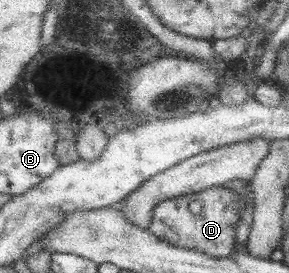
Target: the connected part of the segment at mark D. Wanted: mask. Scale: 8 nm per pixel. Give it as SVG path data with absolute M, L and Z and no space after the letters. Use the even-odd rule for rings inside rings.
M208 188L198 194L162 200L153 212L153 220L148 231L160 240L181 248L192 248L212 257L230 257L238 250L236 230L241 216L241 201L239 195L230 188ZM194 199L200 199L200 207L190 209L187 205Z

